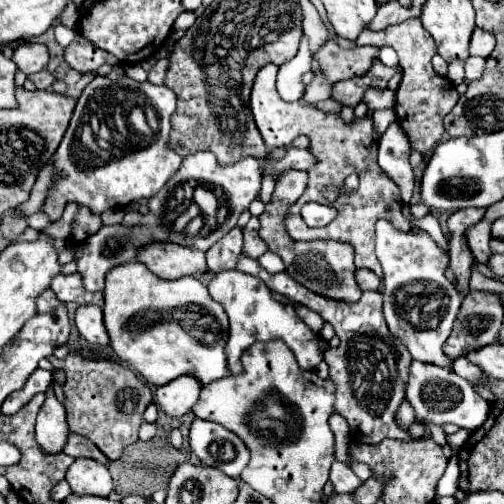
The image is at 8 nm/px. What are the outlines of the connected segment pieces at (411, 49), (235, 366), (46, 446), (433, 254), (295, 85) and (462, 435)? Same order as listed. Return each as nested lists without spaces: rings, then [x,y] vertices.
[[[409,18],[401,24],[387,26],[385,30],[379,30],[379,32],[371,32],[371,30],[365,28],[359,34],[355,44],[357,46],[365,46],[365,44],[391,46],[399,54],[399,66],[403,68],[403,80],[397,88],[397,104],[395,104],[397,122],[401,124],[401,128],[409,136],[411,148],[415,148],[419,152],[433,150],[445,134],[443,118],[453,110],[453,106],[459,100],[459,94],[447,78],[441,78],[433,72],[431,58],[437,54],[437,50],[435,50],[433,38],[423,28],[421,20],[419,18]]]
[[[239,270],[221,272],[221,274],[215,274],[213,280],[209,282],[209,294],[213,300],[223,304],[223,308],[229,316],[231,326],[229,326],[229,340],[227,340],[225,352],[227,352],[227,362],[229,362],[229,368],[233,374],[241,370],[239,358],[251,344],[263,342],[263,340],[275,340],[275,338],[285,340],[285,344],[295,354],[301,370],[315,370],[315,366],[323,360],[321,336],[315,334],[313,330],[309,330],[309,326],[297,316],[297,312],[291,304],[281,304],[281,302],[273,300],[271,290],[265,286],[265,282],[261,278],[255,278],[255,276],[239,272]]]
[[[49,386],[47,400],[41,408],[41,414],[37,416],[35,440],[43,454],[59,454],[63,452],[67,438],[69,438],[69,426],[65,420],[65,408],[57,400],[53,386]]]
[[[387,220],[375,224],[375,252],[383,266],[383,314],[391,334],[411,352],[413,360],[421,360],[437,366],[451,366],[449,358],[445,358],[441,350],[441,330],[453,328],[463,296],[445,276],[445,270],[449,268],[449,254],[441,250],[425,230],[403,232],[397,230]]]
[[[303,38],[301,50],[297,52],[297,56],[279,66],[277,92],[283,100],[299,100],[305,94],[305,84],[303,84],[305,72],[309,72],[309,50]]]
[[[460,428],[456,433],[447,436],[447,440],[450,445],[456,448],[462,448],[469,439],[469,434],[471,434],[471,431]]]

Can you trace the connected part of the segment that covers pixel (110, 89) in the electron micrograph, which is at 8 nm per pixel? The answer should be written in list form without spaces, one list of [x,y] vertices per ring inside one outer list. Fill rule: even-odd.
[[[127,76],[123,80],[95,78],[81,92],[71,124],[53,154],[53,174],[51,186],[47,190],[45,204],[41,210],[47,214],[51,222],[59,220],[65,204],[81,202],[89,206],[93,212],[101,214],[109,208],[123,208],[139,198],[151,198],[165,186],[169,176],[179,170],[181,156],[167,148],[169,140],[169,118],[175,112],[177,96],[167,86],[155,86],[151,82],[135,82]],[[133,108],[143,108],[145,112],[155,112],[157,130],[155,136],[143,136],[133,130],[129,136],[119,136],[119,132],[111,130],[115,126],[113,114],[121,112],[129,116]],[[93,150],[93,152],[87,152]]]

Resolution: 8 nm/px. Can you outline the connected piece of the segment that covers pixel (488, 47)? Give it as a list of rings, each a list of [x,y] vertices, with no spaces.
[[[475,28],[473,38],[471,38],[471,46],[469,46],[471,56],[483,56],[483,58],[487,58],[493,52],[493,48],[495,48],[495,36],[491,32]]]

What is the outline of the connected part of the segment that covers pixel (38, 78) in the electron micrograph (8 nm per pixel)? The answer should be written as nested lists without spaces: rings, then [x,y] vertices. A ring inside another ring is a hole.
[[[43,70],[43,72],[37,72],[37,74],[31,74],[29,76],[33,82],[35,82],[35,86],[37,88],[51,88],[51,84],[55,82],[55,78],[53,78],[53,74],[51,72],[47,72],[47,70]]]

